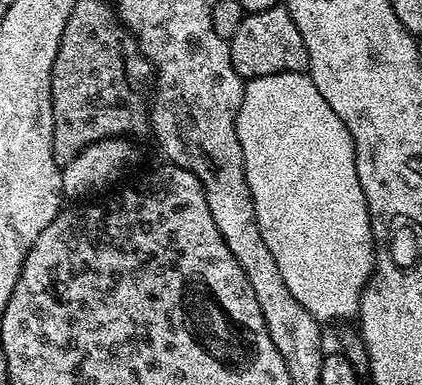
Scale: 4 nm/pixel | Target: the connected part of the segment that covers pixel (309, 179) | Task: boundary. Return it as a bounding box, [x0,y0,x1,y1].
[236,71,376,322]

